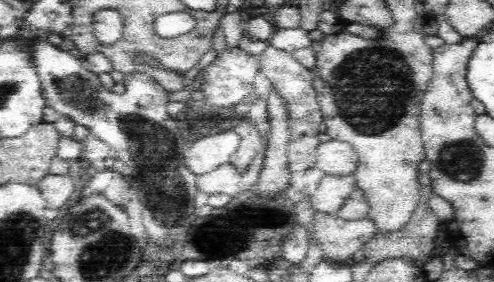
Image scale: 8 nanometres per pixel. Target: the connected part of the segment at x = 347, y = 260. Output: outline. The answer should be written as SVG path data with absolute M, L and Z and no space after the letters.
M319 211L315 213L313 229L313 237L319 239L323 247L323 261L339 261L341 265L351 265L353 255L377 233L377 225L371 217L345 221Z

